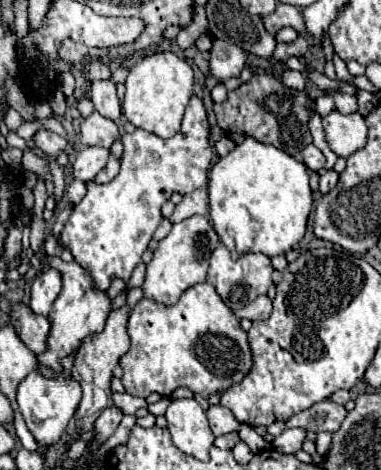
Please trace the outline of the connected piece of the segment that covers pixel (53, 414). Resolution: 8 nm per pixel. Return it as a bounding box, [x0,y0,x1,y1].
[17,369,81,447]

